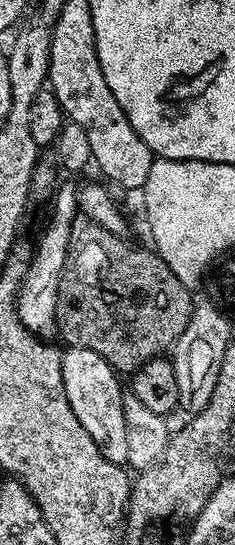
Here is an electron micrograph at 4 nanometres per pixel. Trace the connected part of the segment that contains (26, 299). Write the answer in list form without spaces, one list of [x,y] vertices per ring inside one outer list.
[[[75,186],[62,187],[55,192],[54,200],[56,199],[56,201],[52,205],[52,220],[49,221],[48,228],[45,229],[36,251],[34,247],[31,252],[28,271],[24,274],[24,284],[21,285],[20,292],[16,295],[16,312],[22,325],[26,330],[33,331],[45,341],[55,340],[58,335],[56,298],[60,288],[60,275],[64,272],[66,257],[72,247],[74,228],[77,226],[76,219],[78,220],[77,188]]]

